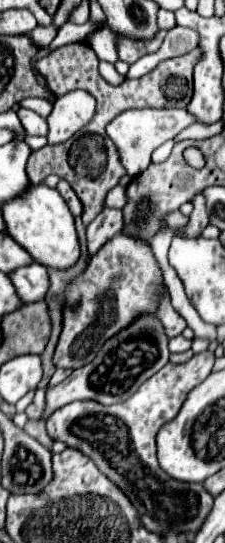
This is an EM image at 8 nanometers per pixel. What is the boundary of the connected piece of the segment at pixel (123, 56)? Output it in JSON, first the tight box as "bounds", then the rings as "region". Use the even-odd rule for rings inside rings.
{"bounds":[115,31,167,63],"region":[[[159,31],[159,35],[155,39],[151,39],[149,43],[145,41],[131,41],[131,39],[119,39],[119,43],[115,43],[117,51],[119,51],[119,59],[125,61],[125,63],[135,63],[139,57],[147,55],[147,53],[153,53],[161,47],[161,41],[165,37],[167,31]]]}

